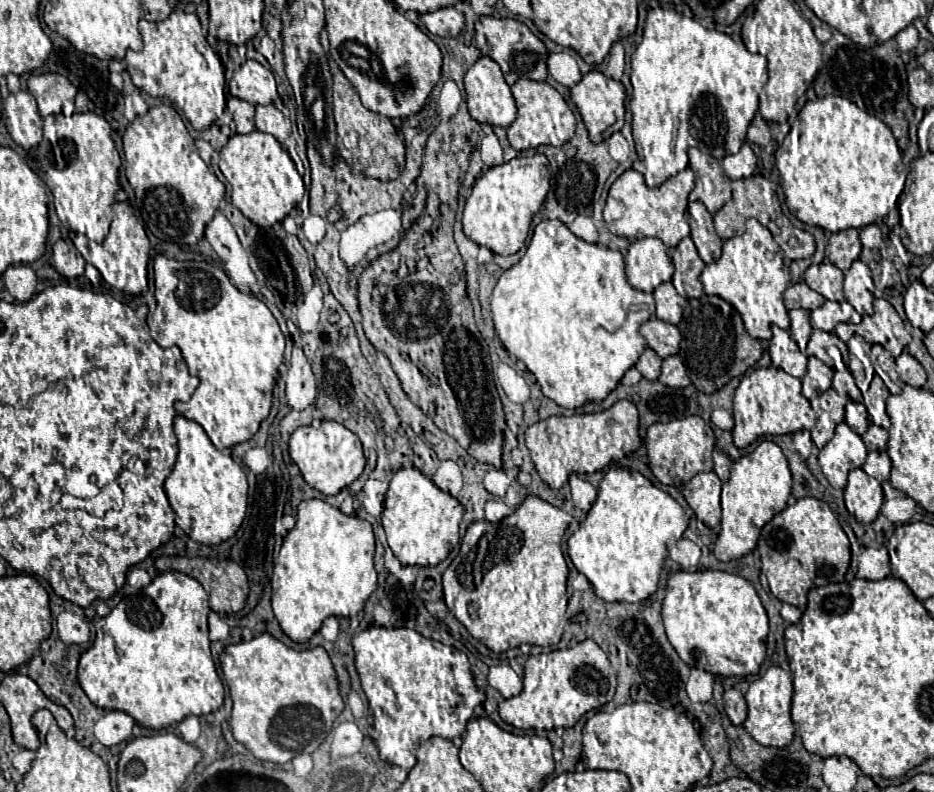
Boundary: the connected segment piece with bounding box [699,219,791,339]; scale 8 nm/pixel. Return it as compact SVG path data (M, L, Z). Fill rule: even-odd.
M747 219L747 231L743 235L723 241L723 255L707 265L699 279L707 295L717 295L737 309L751 337L771 339L771 325L789 329L783 291L789 287L791 275L783 265L783 253L773 235L757 219Z

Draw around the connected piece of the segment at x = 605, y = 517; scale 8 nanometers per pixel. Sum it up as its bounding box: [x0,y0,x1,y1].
[567,467,689,603]

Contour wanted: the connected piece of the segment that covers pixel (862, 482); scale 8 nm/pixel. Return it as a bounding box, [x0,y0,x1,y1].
[845,469,883,523]

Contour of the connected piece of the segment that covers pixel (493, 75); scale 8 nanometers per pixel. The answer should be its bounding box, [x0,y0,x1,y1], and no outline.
[465,57,517,129]

